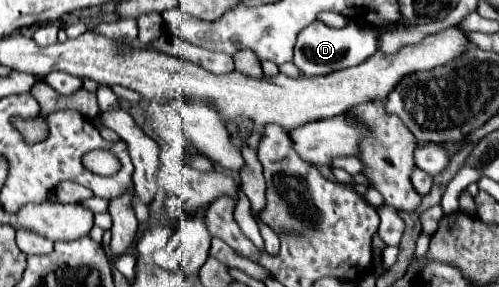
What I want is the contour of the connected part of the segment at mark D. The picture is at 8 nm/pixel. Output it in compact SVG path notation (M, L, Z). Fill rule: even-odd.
M314 21L310 27L306 27L300 33L300 39L294 47L294 65L300 69L300 73L307 77L328 75L332 71L340 71L344 67L358 65L374 55L378 49L378 37L376 33L364 25L364 23L348 23L344 29L330 29L324 27L324 23Z

